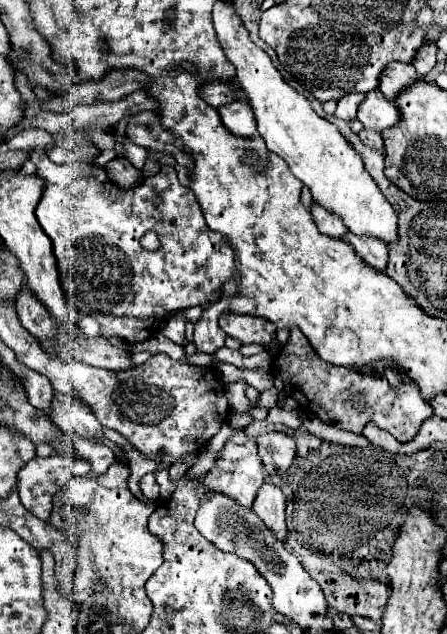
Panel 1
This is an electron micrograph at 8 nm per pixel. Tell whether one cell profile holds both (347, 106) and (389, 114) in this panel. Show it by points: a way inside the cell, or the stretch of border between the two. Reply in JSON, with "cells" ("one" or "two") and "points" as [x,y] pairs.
{"cells":"two","points":[[357,118],[358,108],[361,104],[361,101],[363,101],[364,99],[364,94]]}

